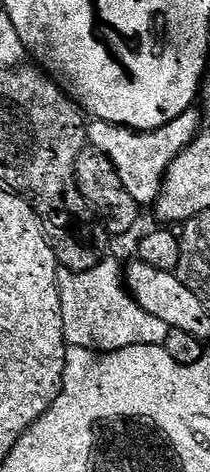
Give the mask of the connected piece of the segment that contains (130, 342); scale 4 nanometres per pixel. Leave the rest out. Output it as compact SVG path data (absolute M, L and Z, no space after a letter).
M101 261L82 273L62 271L58 274L67 346L95 349L98 353L117 353L124 347L137 345L165 346L171 329L136 301L127 288L122 265Z

